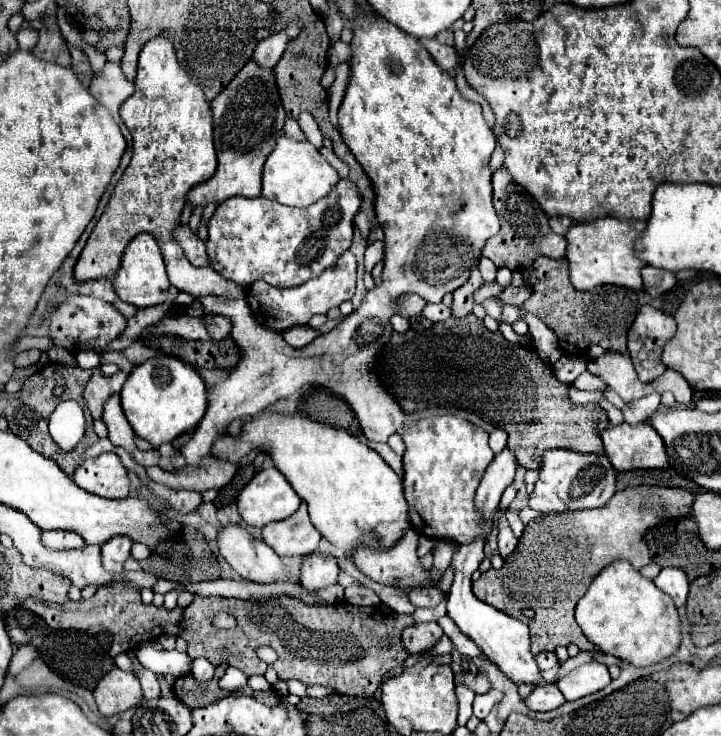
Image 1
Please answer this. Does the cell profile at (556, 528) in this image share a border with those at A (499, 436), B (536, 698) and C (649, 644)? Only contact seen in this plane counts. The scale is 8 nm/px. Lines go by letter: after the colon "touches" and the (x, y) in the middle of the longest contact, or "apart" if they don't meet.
A: apart
B: apart
C: touches (587, 590)

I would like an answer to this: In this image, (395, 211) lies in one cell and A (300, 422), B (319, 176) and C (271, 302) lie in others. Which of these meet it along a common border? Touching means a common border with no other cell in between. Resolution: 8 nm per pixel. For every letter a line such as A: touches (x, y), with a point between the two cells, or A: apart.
A: touches (254, 417)
B: apart
C: touches (258, 321)

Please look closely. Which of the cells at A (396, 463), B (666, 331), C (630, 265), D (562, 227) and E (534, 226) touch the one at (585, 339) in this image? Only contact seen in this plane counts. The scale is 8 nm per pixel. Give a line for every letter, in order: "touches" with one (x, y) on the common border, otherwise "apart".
A: apart
B: touches (633, 320)
C: touches (596, 285)
D: apart
E: touches (549, 256)

